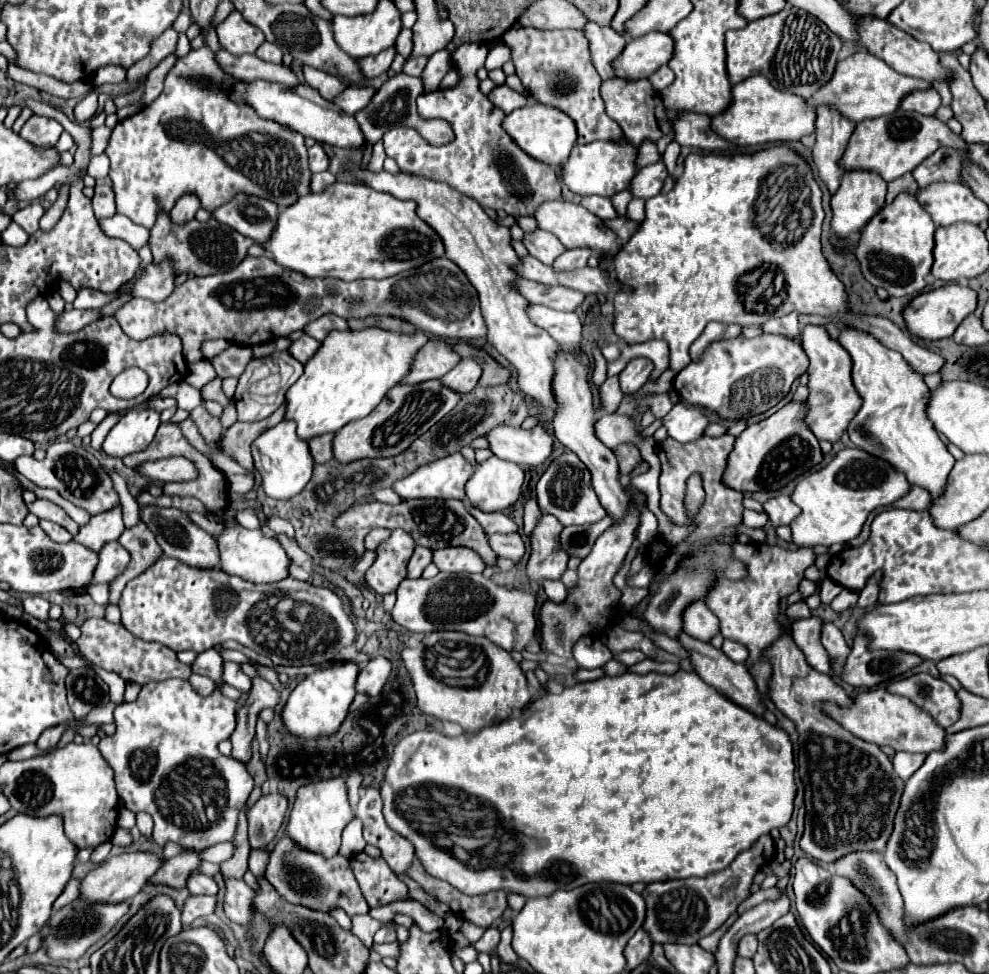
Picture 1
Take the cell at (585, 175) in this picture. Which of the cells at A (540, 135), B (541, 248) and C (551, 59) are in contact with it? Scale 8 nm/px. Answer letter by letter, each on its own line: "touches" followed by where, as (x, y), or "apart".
A: touches (568, 156)
B: apart
C: touches (599, 140)

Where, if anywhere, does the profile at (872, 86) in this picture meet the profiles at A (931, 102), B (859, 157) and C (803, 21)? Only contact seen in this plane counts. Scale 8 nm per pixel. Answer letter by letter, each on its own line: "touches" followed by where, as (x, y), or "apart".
A: touches (913, 92)
B: touches (878, 116)
C: touches (827, 83)

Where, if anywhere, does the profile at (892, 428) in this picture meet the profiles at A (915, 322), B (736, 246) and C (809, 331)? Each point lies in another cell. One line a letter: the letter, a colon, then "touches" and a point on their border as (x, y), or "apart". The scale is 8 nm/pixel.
A: apart
B: touches (886, 347)
C: touches (851, 382)

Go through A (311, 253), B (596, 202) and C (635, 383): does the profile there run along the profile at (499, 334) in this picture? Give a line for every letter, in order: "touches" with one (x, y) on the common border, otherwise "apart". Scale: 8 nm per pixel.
A: touches (415, 210)
B: apart
C: apart

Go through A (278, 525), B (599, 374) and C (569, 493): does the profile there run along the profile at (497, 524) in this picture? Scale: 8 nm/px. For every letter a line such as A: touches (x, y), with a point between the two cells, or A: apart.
A: apart
B: apart
C: apart

